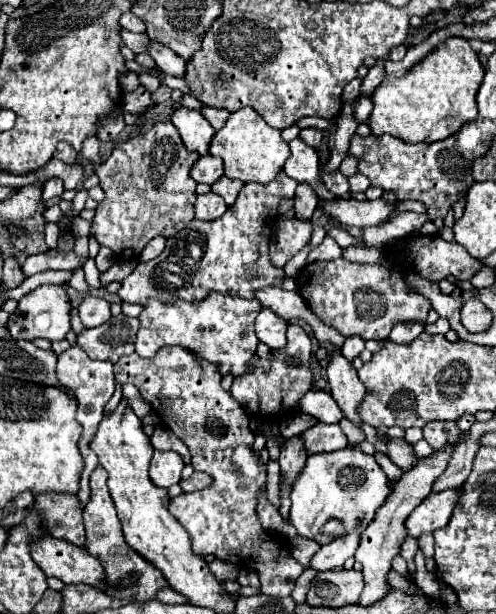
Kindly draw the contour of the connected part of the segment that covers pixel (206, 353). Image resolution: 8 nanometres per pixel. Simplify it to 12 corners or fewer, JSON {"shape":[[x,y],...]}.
{"shape":[[258,300],[148,302],[136,352],[180,344],[222,374],[254,356]]}

